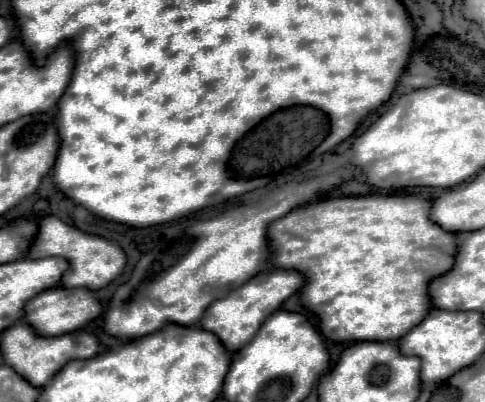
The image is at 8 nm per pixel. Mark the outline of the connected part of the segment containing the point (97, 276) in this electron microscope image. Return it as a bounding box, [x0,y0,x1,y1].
[28,216,126,290]

